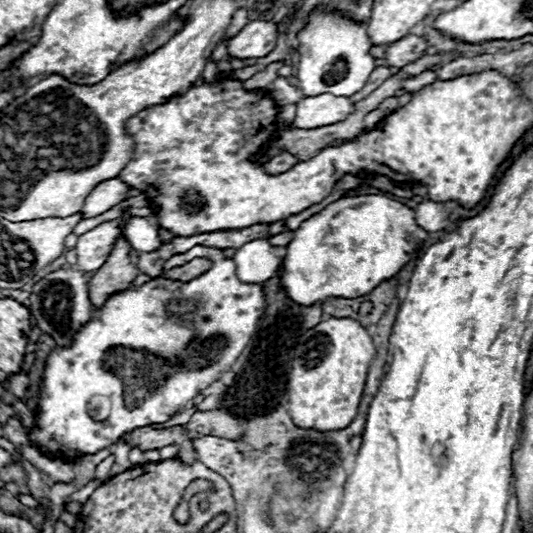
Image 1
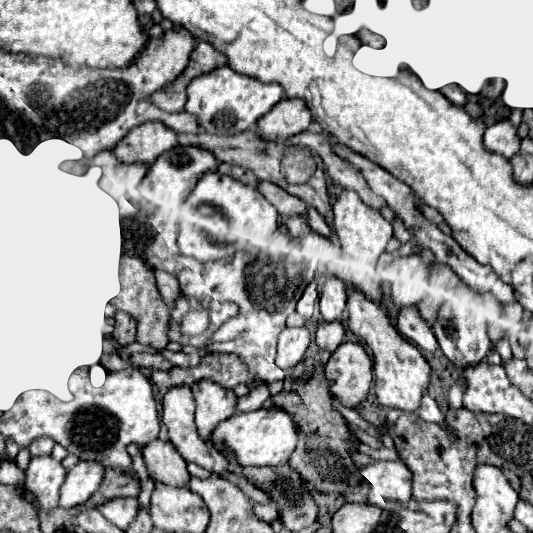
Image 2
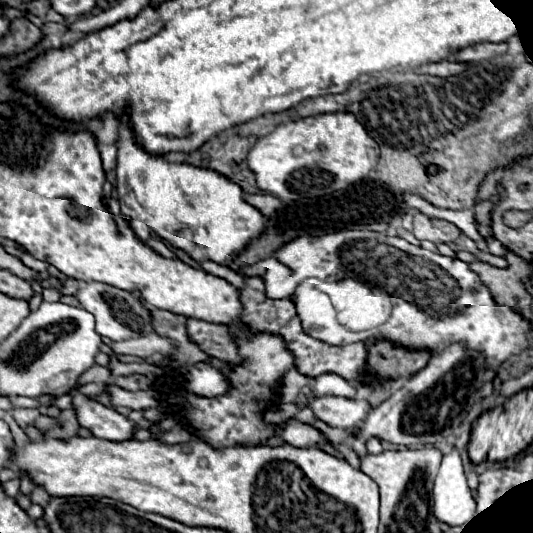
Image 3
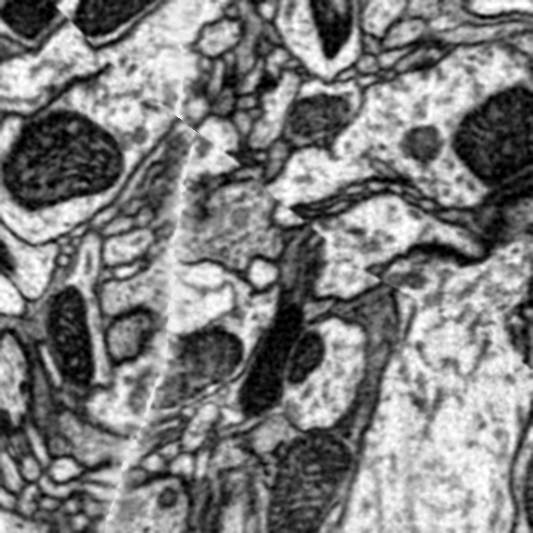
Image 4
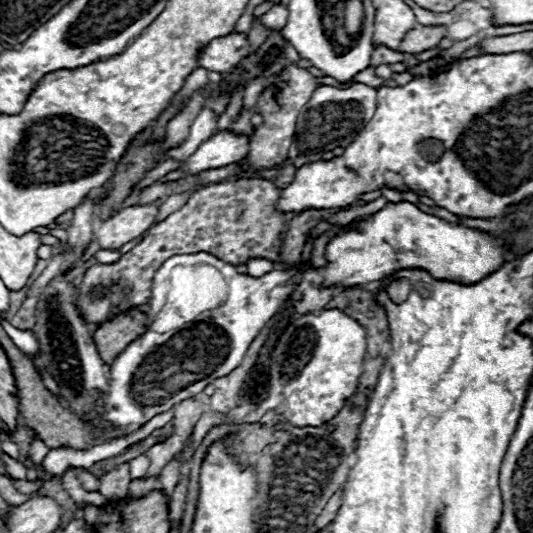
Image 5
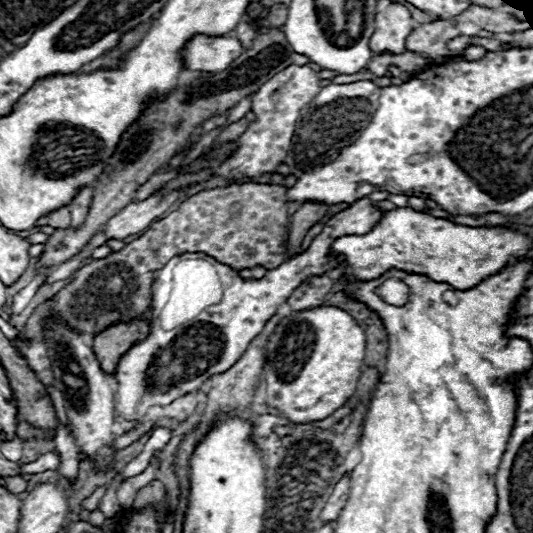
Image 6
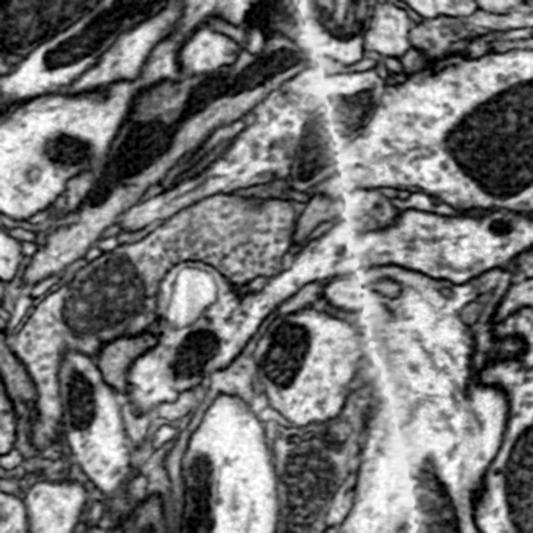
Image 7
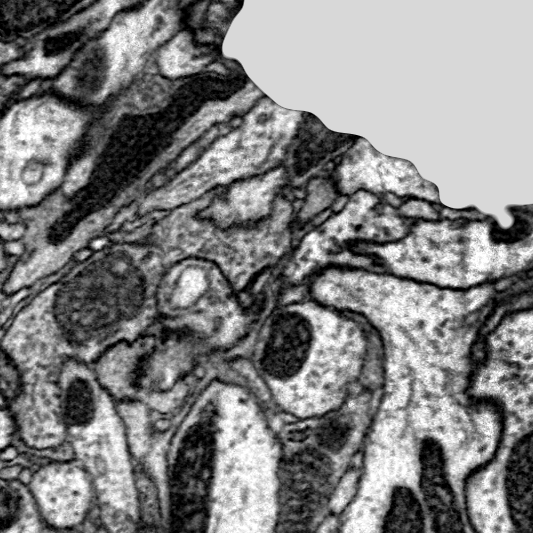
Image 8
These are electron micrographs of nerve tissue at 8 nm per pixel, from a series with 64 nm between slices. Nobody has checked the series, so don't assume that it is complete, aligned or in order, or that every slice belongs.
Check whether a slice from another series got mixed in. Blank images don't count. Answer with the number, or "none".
2

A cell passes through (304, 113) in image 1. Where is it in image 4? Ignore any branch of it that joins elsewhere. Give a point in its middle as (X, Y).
(322, 108)

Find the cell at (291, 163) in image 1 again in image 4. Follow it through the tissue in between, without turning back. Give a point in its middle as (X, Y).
(238, 226)

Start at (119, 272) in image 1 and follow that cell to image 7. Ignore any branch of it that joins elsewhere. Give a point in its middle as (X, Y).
(113, 362)

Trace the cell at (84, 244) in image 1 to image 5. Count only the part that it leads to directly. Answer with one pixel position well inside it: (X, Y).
(132, 222)

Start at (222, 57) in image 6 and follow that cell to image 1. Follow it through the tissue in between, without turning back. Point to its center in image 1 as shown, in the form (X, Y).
(257, 40)

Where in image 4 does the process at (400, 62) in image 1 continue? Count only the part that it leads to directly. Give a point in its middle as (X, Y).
(406, 31)

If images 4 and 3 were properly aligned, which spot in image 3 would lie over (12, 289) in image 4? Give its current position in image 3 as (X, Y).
(440, 479)

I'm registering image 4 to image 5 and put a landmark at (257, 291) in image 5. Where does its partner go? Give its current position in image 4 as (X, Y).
(261, 299)

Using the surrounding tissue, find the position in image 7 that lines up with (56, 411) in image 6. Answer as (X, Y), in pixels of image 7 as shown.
(57, 419)

